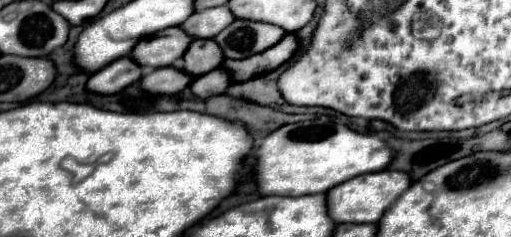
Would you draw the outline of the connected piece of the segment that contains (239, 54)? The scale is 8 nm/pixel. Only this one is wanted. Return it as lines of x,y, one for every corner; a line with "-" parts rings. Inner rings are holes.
235,20
213,40
219,44
225,58
241,60
275,46
283,36
285,30
279,26
251,20

